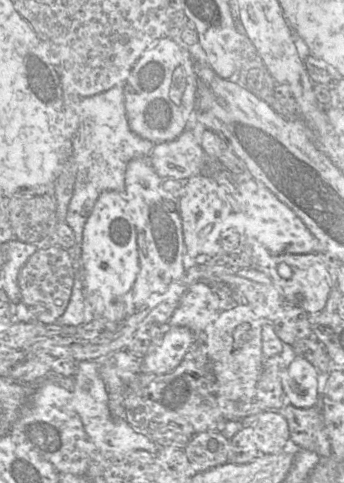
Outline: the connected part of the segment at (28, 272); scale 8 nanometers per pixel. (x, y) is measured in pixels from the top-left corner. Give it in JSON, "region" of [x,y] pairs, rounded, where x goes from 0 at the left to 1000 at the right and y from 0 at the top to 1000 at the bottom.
{"region":[[[172,509],[108,518],[55,563],[61,623],[99,652],[105,667],[160,671],[195,638],[218,580],[212,528]]]}

